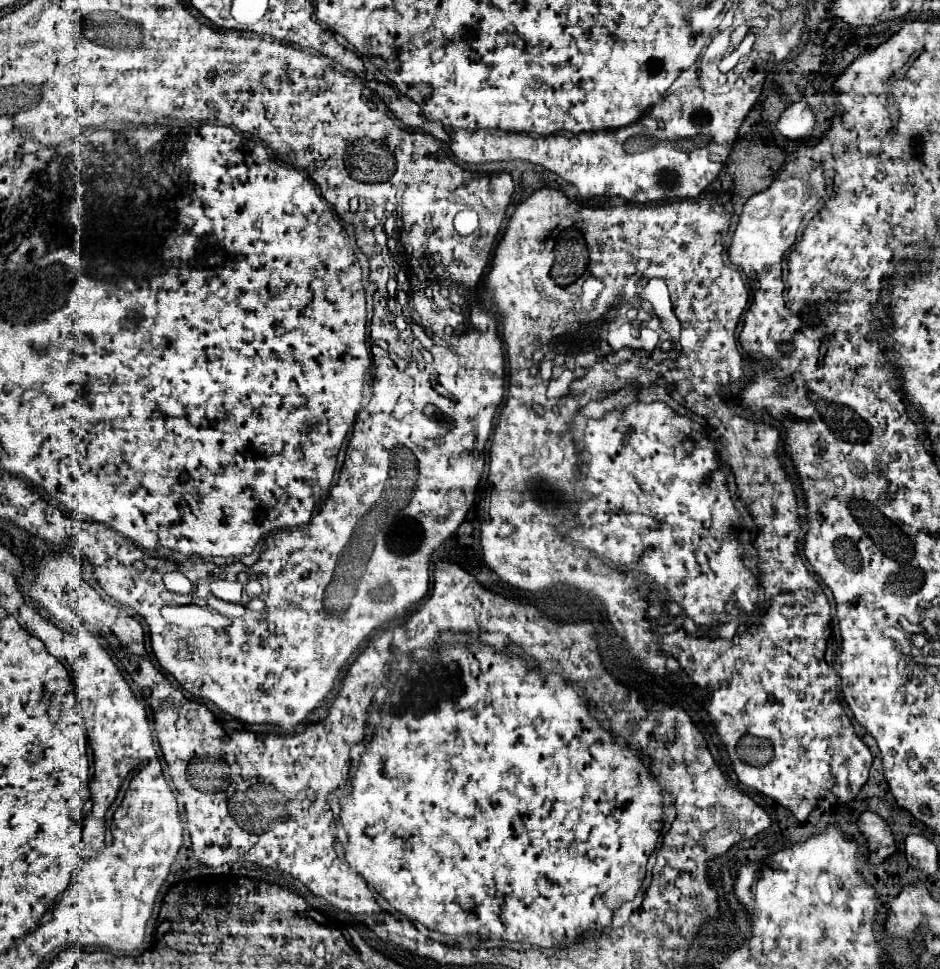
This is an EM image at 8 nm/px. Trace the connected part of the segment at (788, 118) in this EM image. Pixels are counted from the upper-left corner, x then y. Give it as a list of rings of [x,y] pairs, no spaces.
[[[793,102],[791,106],[785,108],[777,122],[777,130],[781,136],[789,140],[805,140],[817,134],[817,122],[815,116],[811,114],[807,102]]]

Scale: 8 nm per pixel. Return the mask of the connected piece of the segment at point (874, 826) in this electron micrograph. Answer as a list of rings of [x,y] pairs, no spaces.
[[[863,812],[857,820],[857,826],[869,846],[869,862],[871,864],[879,864],[895,852],[893,834],[881,816],[877,816],[875,812]]]

